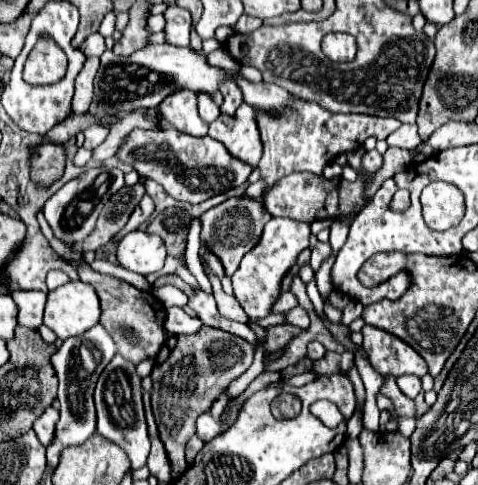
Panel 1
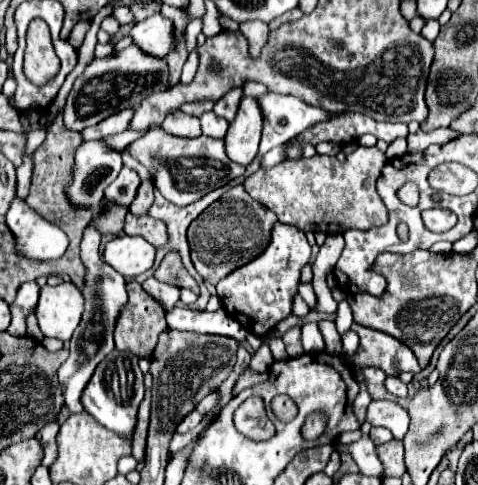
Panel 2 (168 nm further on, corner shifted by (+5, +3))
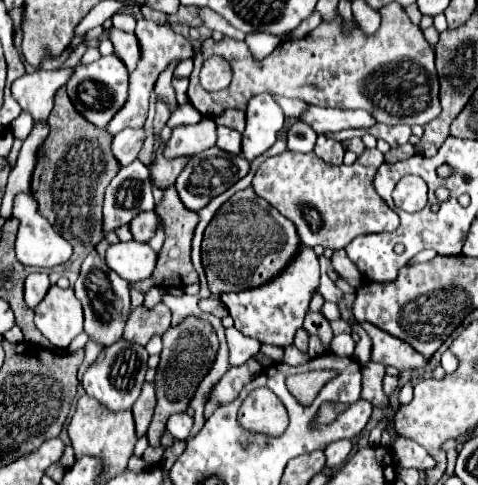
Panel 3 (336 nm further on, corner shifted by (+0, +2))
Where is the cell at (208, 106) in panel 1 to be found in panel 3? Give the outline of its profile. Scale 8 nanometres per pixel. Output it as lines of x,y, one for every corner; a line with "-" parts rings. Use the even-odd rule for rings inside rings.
217,126
217,146
231,154
239,154
241,152
241,134
235,132
233,128

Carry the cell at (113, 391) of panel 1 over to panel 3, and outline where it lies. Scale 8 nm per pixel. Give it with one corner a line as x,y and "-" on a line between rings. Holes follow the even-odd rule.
119,340
119,344
113,344
109,348
103,348
99,358
89,366
85,372
81,384
85,388
87,396
93,396
99,404
103,404
111,412
123,412
131,410
135,400
141,394
141,388
145,384
145,372
147,372
147,350
139,344
129,344
127,340

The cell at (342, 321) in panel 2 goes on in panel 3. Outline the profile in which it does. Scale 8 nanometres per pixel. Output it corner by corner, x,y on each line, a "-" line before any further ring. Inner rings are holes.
339,334
331,342
331,352
337,356
353,356
353,348
355,348
355,342
351,334

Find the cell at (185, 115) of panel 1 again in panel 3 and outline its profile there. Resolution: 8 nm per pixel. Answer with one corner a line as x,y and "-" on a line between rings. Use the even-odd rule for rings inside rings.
203,118
201,122
193,126
177,126
173,128
173,134
165,146
163,156
165,158
179,158
179,156
191,156
197,152
203,152
205,148
215,146
217,134
215,134
215,122
209,118

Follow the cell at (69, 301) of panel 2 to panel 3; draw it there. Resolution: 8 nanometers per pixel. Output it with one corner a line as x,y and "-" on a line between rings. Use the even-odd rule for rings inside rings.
51,286
35,308
35,326
55,348
65,350
83,332
83,310
73,288

